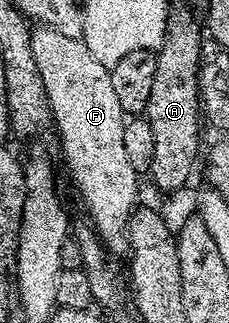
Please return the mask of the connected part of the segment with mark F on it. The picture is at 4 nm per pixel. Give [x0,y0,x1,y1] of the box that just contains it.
[31,27,140,255]

